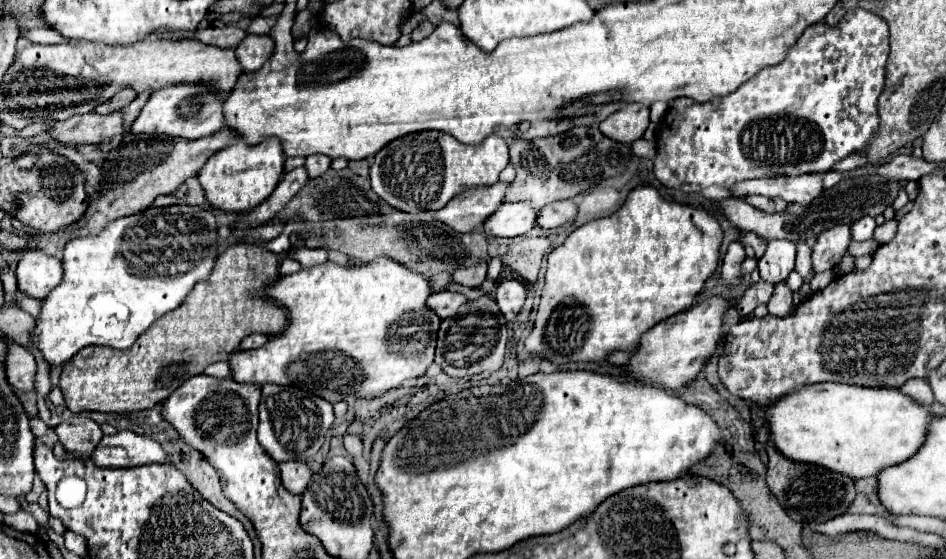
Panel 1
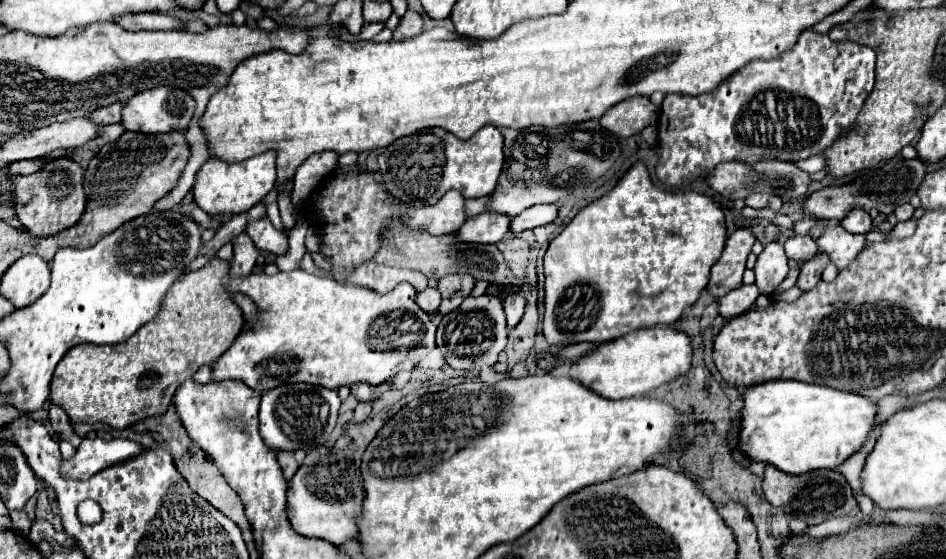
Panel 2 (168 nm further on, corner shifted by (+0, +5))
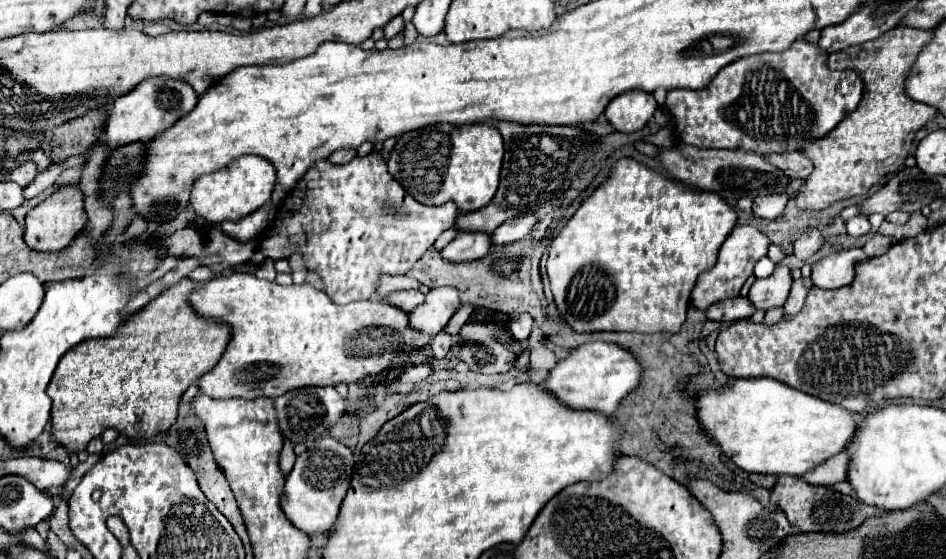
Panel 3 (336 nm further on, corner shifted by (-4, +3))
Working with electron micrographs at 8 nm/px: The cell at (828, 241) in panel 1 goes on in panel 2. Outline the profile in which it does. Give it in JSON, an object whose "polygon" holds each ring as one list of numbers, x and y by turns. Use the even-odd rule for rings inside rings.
{"polygon":[[818,255,818,257,810,259,808,263,804,263,802,269,800,269,800,277,798,277,796,285,802,291,810,291,812,287,816,287,816,283,820,281,820,275,822,275,822,269,824,269,826,263,828,263,826,255]]}

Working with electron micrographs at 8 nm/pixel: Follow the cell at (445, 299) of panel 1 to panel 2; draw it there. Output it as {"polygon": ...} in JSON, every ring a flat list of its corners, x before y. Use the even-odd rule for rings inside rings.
{"polygon":[[428,287,428,289,420,291,420,293,416,295,416,305,418,305,422,311,434,313,434,311,438,309,438,305,440,305,440,293,438,293,438,289]]}

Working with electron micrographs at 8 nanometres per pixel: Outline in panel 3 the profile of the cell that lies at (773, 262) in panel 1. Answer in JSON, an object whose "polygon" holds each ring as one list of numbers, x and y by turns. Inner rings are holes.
{"polygon":[[778,263,770,277,754,281,748,297,750,297,750,301,754,301,754,305,758,309,766,311,770,307,786,303,786,297,790,293,790,285,792,285,790,269,782,263]]}

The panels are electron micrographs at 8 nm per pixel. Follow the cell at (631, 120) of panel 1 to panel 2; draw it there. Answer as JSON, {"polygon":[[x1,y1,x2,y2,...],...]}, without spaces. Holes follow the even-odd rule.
{"polygon":[[632,97,624,99,624,103,616,103,612,111,606,111,600,123,618,137,630,137,644,127,654,125,656,115,658,107,648,97]]}

